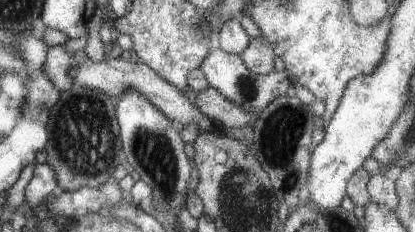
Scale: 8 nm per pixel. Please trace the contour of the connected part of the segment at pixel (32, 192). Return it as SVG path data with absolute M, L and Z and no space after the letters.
M37 163L33 177L27 184L24 198L27 211L33 213L37 206L45 204L58 190L58 178L49 163Z

